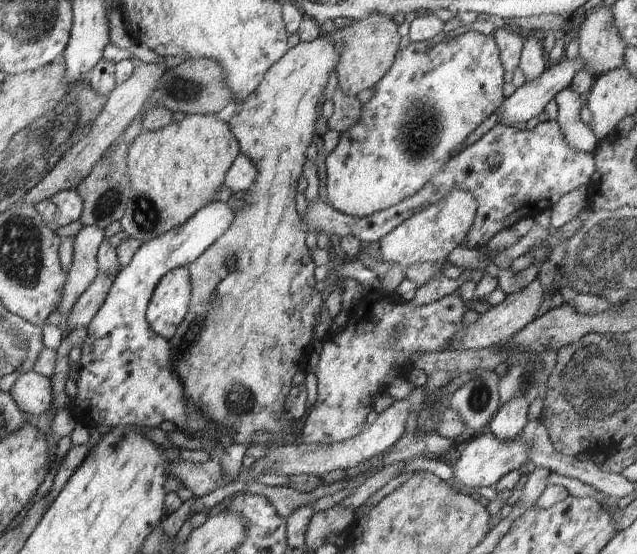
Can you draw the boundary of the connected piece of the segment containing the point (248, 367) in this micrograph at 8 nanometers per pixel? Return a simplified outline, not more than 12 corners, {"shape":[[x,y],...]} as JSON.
{"shape":[[289,49],[227,122],[257,168],[187,265],[169,343],[197,411],[272,443],[307,371],[294,197],[339,51]]}

